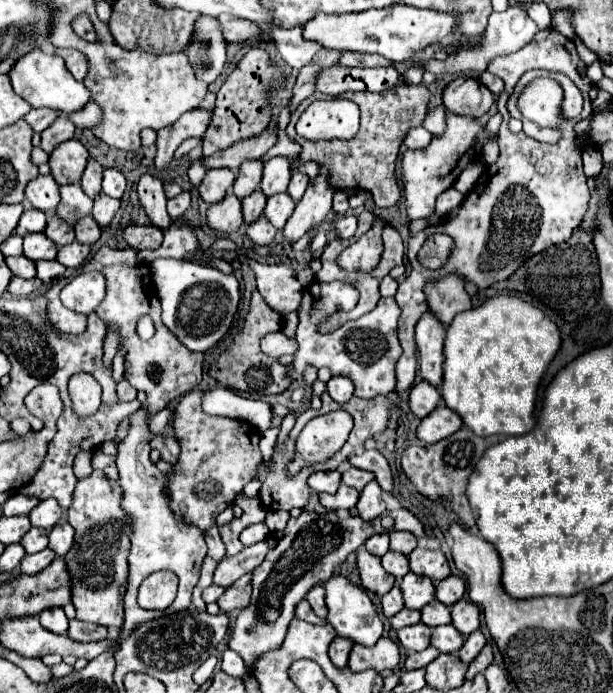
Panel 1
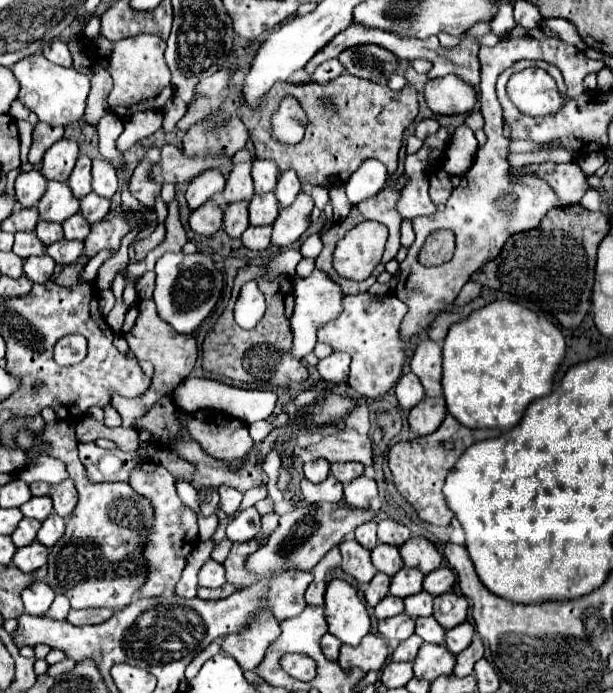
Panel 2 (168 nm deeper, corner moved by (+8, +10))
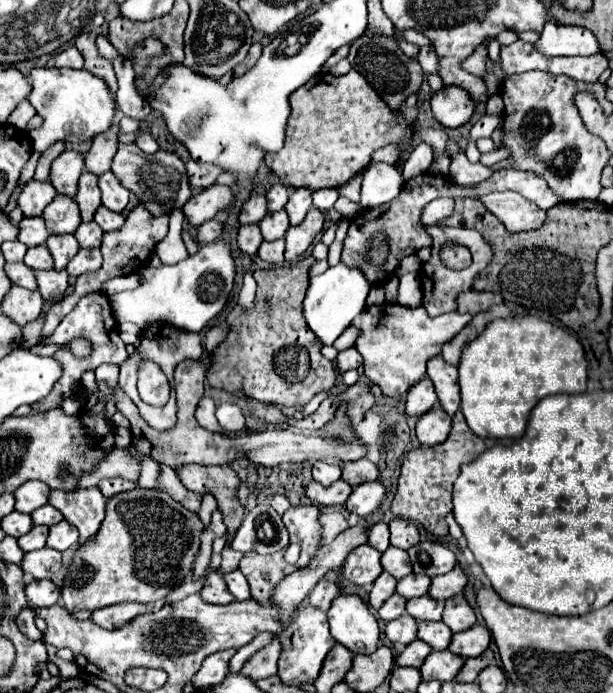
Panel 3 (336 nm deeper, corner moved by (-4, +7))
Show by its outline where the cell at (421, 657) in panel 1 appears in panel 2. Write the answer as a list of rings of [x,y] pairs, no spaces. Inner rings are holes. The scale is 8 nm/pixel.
[[[414,634],[408,640],[398,644],[398,648],[392,654],[392,660],[396,660],[396,662],[412,662],[416,658],[420,646],[422,646],[422,640],[420,640],[420,636]]]

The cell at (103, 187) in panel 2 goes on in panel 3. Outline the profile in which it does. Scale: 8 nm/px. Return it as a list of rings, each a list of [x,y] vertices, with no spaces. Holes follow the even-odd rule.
[[[112,171],[104,173],[104,175],[98,179],[98,187],[100,187],[100,193],[102,193],[102,205],[108,207],[110,211],[122,213],[124,207],[128,205],[130,191],[126,191],[126,189],[120,185],[120,181],[114,177]]]

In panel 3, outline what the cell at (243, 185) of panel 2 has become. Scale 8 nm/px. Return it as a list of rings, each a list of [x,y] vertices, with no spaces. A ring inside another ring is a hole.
[[[254,193],[254,195],[250,197],[250,201],[242,207],[240,223],[242,223],[242,225],[246,225],[246,223],[260,223],[266,213],[268,213],[268,211],[266,211],[266,197]]]

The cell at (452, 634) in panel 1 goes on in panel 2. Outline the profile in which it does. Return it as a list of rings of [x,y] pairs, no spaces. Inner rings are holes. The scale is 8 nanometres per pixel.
[[[428,616],[428,618],[418,618],[416,620],[416,634],[426,640],[426,642],[432,642],[432,644],[444,644],[444,636],[446,636],[446,630],[440,628],[440,624],[436,622],[436,618]]]

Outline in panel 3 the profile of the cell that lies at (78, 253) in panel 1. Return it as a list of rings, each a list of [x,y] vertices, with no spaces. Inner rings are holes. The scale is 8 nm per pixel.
[[[80,249],[78,255],[68,263],[68,275],[80,277],[84,273],[94,273],[102,265],[102,255],[98,249]]]

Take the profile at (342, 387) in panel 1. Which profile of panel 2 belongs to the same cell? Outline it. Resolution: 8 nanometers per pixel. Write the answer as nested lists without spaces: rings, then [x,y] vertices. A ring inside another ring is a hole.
[[[332,352],[328,358],[318,362],[318,372],[322,380],[328,384],[346,384],[348,380],[348,366],[350,366],[350,356],[342,352]]]

